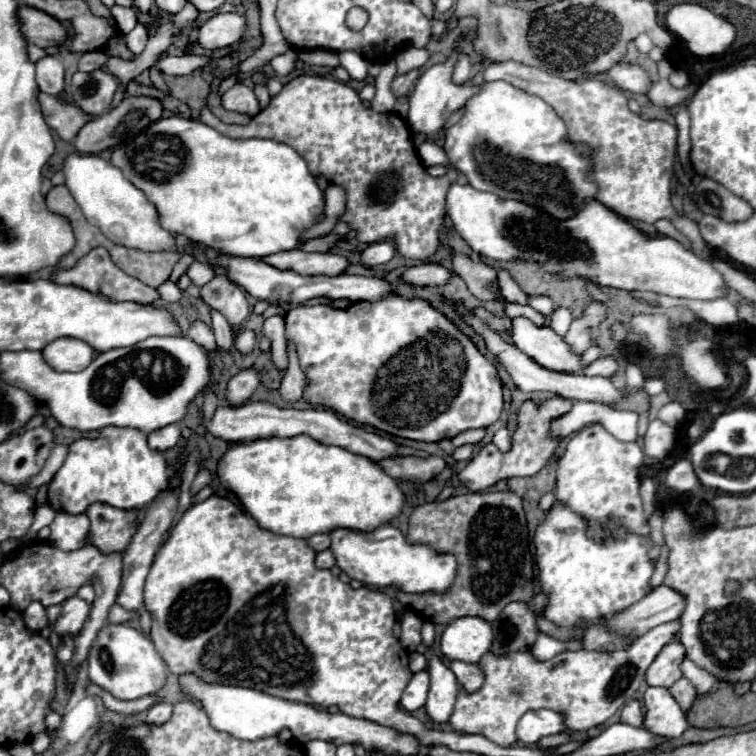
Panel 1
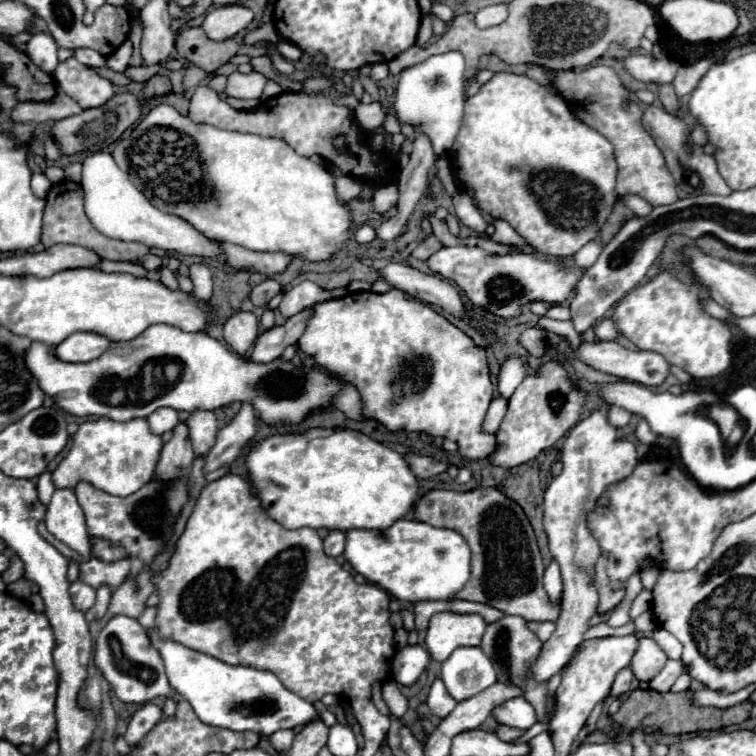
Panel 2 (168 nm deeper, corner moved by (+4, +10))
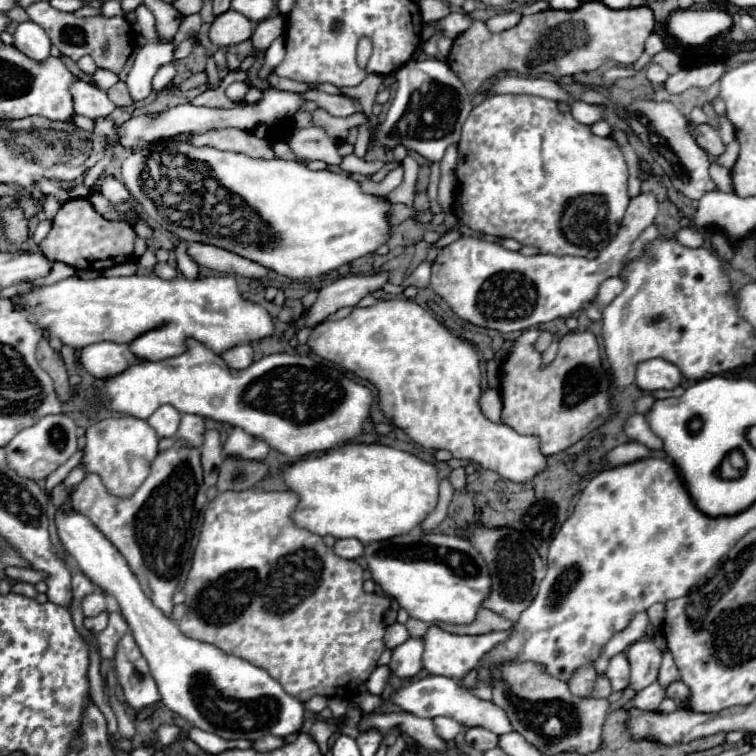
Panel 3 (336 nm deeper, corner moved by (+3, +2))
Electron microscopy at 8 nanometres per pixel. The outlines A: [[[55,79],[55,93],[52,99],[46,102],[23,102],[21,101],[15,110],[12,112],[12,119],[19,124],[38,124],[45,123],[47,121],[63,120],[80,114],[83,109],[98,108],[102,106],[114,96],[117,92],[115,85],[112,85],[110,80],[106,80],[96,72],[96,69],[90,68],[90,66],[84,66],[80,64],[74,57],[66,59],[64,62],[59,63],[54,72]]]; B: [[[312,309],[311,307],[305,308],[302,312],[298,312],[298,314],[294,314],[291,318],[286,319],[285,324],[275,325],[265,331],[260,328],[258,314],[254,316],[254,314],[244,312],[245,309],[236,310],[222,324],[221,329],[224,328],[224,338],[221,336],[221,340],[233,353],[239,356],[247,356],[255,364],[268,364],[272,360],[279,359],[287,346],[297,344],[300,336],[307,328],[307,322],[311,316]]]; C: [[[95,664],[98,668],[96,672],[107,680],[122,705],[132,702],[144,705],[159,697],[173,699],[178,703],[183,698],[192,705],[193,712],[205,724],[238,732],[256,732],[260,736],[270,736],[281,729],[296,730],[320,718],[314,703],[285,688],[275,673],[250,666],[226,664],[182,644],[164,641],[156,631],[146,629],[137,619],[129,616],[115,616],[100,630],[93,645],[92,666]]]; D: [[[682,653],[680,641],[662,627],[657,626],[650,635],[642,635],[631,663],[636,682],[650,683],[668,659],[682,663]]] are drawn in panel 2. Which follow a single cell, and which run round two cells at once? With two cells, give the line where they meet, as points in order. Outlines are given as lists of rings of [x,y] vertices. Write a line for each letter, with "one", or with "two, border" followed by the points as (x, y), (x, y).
A: two, border (55, 83), (69, 95), (82, 109)
B: two, border (260, 329), (255, 342), (247, 352), (247, 356)
C: two, border (149, 630), (151, 643), (161, 655), (166, 679), (180, 697)
D: two, border (650, 635), (659, 647), (669, 658)

